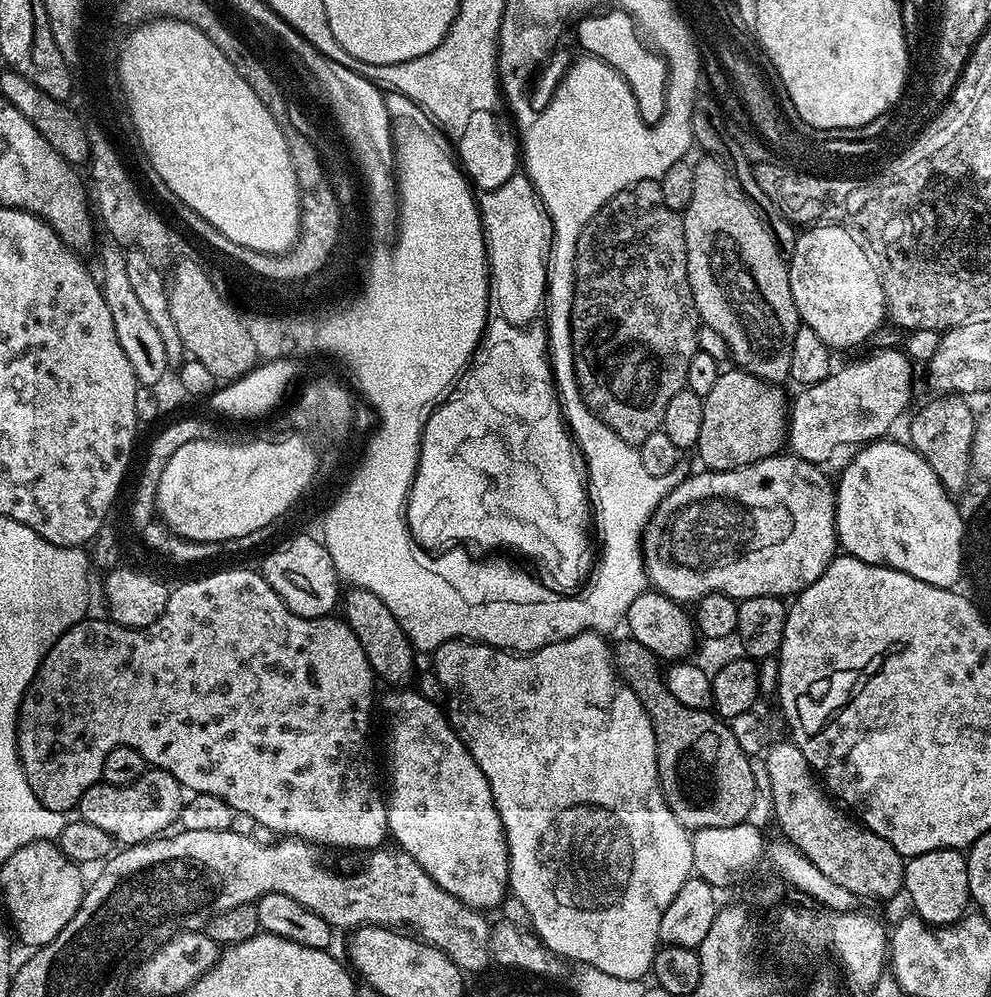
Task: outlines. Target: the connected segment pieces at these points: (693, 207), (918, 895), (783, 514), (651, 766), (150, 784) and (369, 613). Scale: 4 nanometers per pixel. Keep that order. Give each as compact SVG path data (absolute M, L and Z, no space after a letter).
M703 155L703 160L695 163L694 178L694 198L690 198L690 206L686 206L682 213L684 218L684 233L686 234L686 270L688 271L688 281L690 282L690 290L692 297L696 303L696 313L700 316L703 327L710 330L718 330L718 334L722 334L722 338L726 338L726 346L728 354L737 369L749 372L754 378L762 378L769 380L771 384L780 384L787 381L790 377L790 350L794 346L794 334L802 327L802 321L798 310L794 306L794 294L790 294L790 278L788 277L788 266L785 257L782 255L780 248L776 245L776 240L767 229L757 228L758 230L746 230L745 224L748 226L756 226L759 223L752 205L742 195L740 184L737 183L735 177L730 173L727 164L717 160L711 155Z
M939 848L926 854L911 857L904 865L903 891L908 892L908 900L912 903L911 911L921 916L929 926L954 924L961 920L969 911L970 897L968 895L968 861L963 851L954 848Z
M777 454L759 460L753 464L747 464L741 468L731 468L725 472L713 472L700 470L697 476L685 475L684 481L654 510L654 514L648 519L648 525L644 528L642 547L644 550L644 569L648 575L648 583L655 591L675 600L677 604L685 606L701 600L707 592L721 592L736 601L746 598L758 598L759 596L779 596L792 598L801 592L806 586L810 586L830 566L830 562L838 554L836 542L836 493L833 481L828 481L828 476L823 472L824 468L819 463L804 461L803 458L793 454Z
M586 631L574 638L542 646L537 652L517 654L502 648L471 640L451 640L434 653L434 670L448 695L446 715L458 738L470 750L474 762L486 774L498 814L508 842L508 882L511 895L517 896L529 915L531 931L561 961L577 960L580 966L597 968L614 978L643 981L652 971L657 948L661 947L658 926L662 926L662 914L666 906L674 902L682 882L694 873L694 855L691 849L692 835L674 818L670 806L666 806L660 789L656 765L656 735L650 718L638 702L634 690L621 678L614 663L614 652L599 632Z
M149 767L142 774L142 778L126 786L103 782L90 786L90 790L82 794L78 816L79 819L90 822L90 826L106 830L106 834L110 834L117 845L144 844L167 833L179 821L185 799L185 789L180 787L179 782L169 772Z
M349 587L342 596L342 616L348 621L350 630L354 630L354 638L358 638L373 673L383 683L384 680L386 683L392 684L388 686L408 686L411 685L408 684L411 680L413 683L414 673L417 671L417 653L411 642L408 641L408 636L402 630L402 626L398 626L394 614L390 614L386 602L382 602L382 598L378 598L378 594L365 588Z

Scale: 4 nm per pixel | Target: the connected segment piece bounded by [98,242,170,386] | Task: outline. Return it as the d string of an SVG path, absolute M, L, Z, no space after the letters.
M107 242L100 248L100 272L98 283L100 293L106 298L106 306L110 306L110 318L114 318L114 334L118 334L118 346L126 353L126 358L134 370L137 381L144 386L156 386L156 383L170 371L166 346L150 322L141 300L134 294L126 274L126 252L121 245Z

